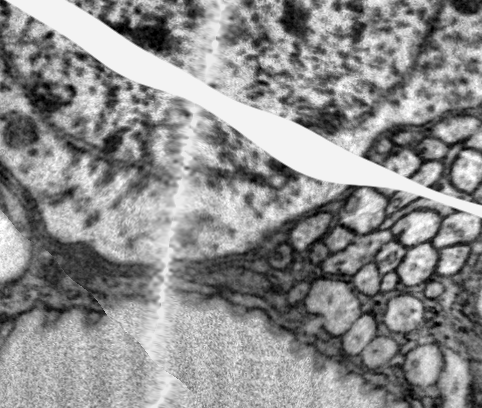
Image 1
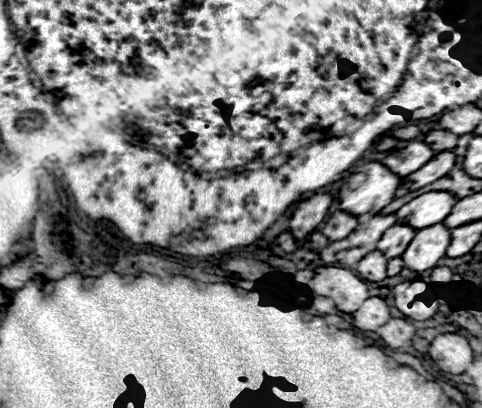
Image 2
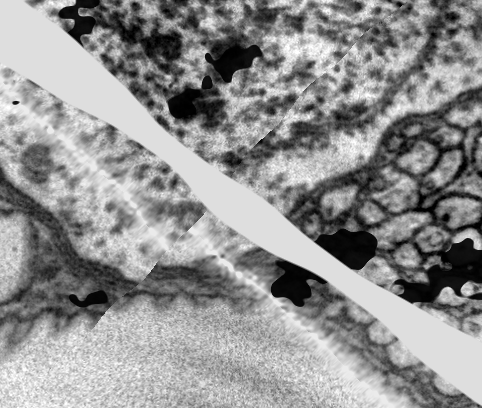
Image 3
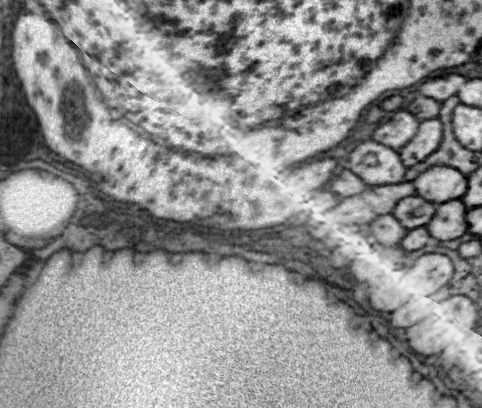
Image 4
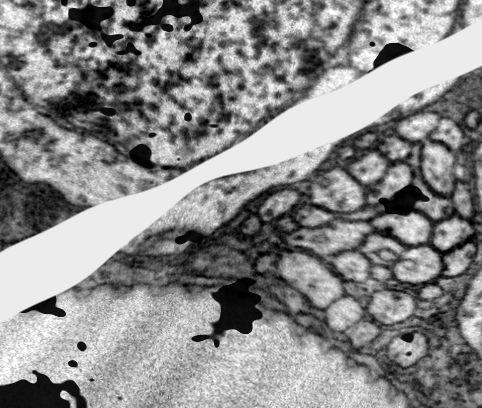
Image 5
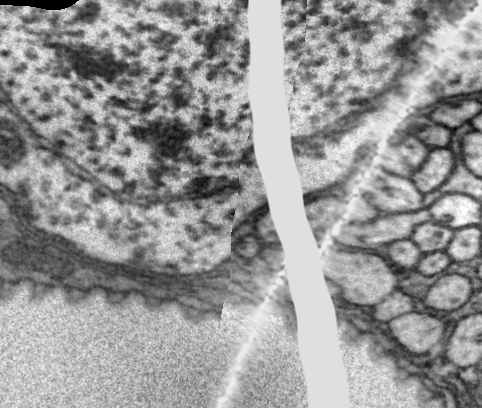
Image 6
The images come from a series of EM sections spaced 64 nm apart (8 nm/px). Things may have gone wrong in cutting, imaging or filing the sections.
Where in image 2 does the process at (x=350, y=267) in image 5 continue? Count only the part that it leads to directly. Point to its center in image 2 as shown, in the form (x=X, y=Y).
(x=374, y=267)

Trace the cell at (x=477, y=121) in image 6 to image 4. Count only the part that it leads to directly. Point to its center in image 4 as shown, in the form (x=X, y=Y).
(x=479, y=94)

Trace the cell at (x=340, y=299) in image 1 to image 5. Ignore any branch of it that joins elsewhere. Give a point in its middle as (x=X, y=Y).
(x=314, y=279)

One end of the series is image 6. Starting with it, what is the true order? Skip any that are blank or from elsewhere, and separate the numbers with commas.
6, 4, 3, 1, 2, 5

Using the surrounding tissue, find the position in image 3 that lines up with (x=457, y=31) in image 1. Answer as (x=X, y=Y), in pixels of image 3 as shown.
(x=472, y=13)

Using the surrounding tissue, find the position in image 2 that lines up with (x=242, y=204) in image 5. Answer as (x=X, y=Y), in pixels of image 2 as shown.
(x=275, y=215)

